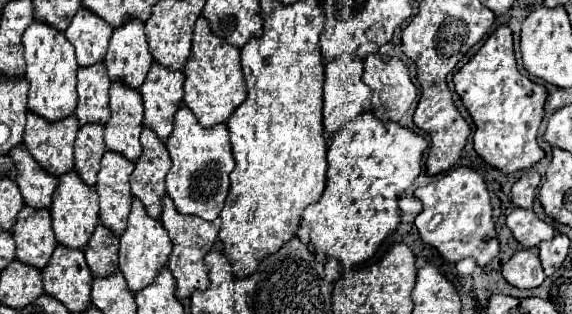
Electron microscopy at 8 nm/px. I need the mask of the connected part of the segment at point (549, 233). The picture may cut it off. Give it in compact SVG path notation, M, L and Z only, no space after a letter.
M514 207L506 219L506 225L510 227L516 241L522 243L526 249L554 237L554 227L550 223L544 223L532 209Z

